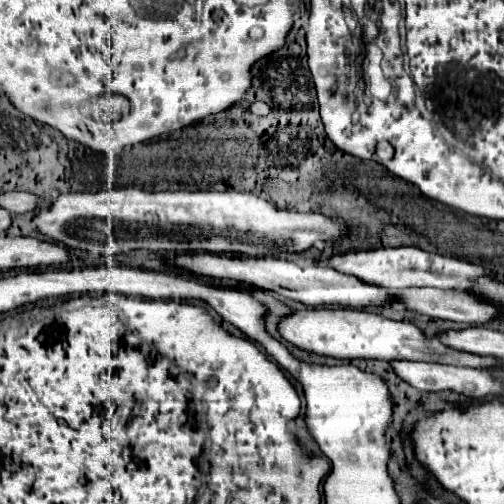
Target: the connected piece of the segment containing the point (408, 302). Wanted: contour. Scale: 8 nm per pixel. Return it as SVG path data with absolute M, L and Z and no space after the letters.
M404 288L394 300L412 312L464 324L490 324L496 316L494 306L470 292L460 290Z

